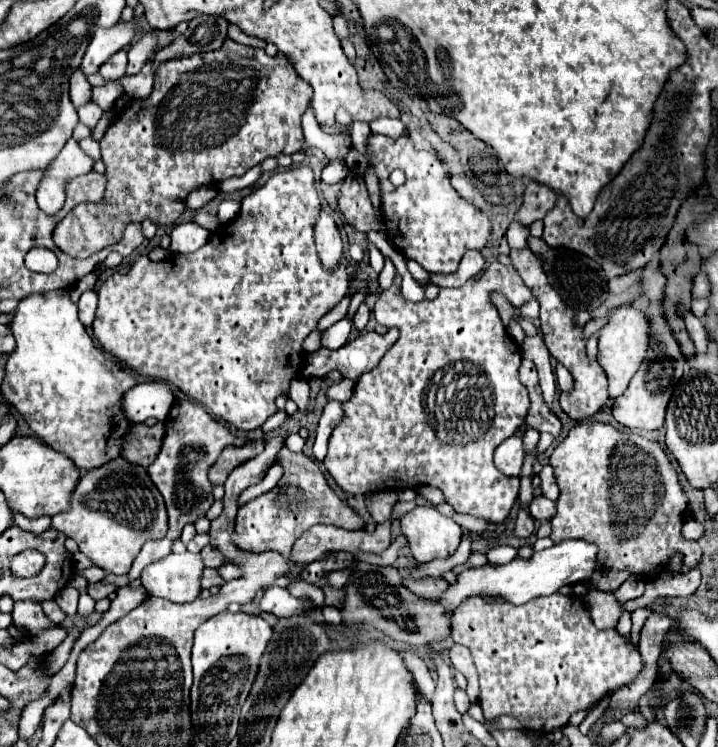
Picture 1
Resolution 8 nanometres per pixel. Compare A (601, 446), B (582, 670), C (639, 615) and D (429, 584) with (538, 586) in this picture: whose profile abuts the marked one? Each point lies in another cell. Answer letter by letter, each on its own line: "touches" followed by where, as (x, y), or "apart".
A: touches (583, 540)
B: touches (504, 599)
C: apart
D: touches (444, 592)

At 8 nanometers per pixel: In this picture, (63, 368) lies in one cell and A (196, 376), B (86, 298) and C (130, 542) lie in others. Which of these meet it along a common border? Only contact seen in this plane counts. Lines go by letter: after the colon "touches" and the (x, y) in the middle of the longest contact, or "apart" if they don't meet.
A: touches (115, 359)
B: touches (79, 317)
C: touches (101, 465)

